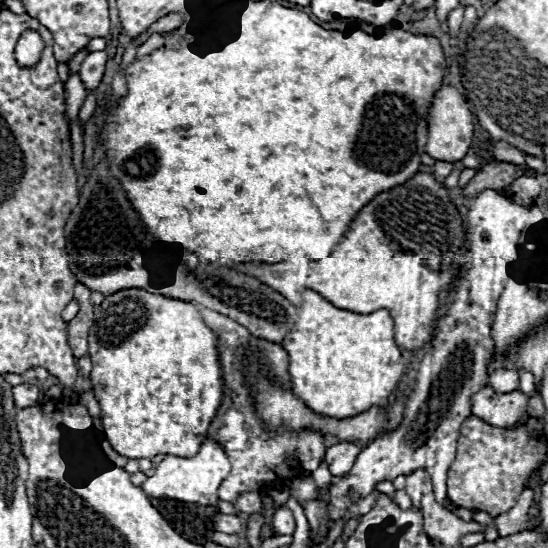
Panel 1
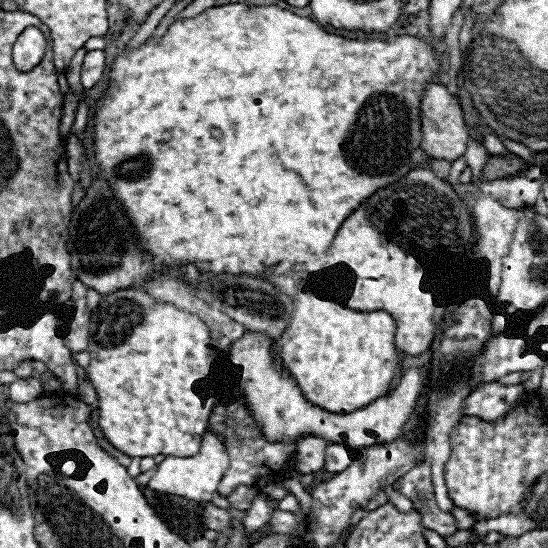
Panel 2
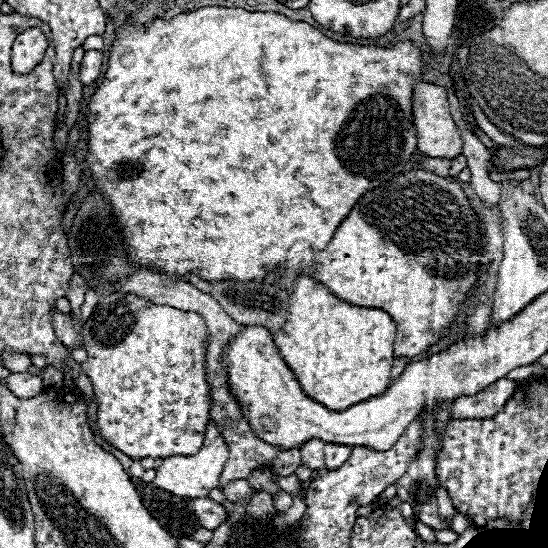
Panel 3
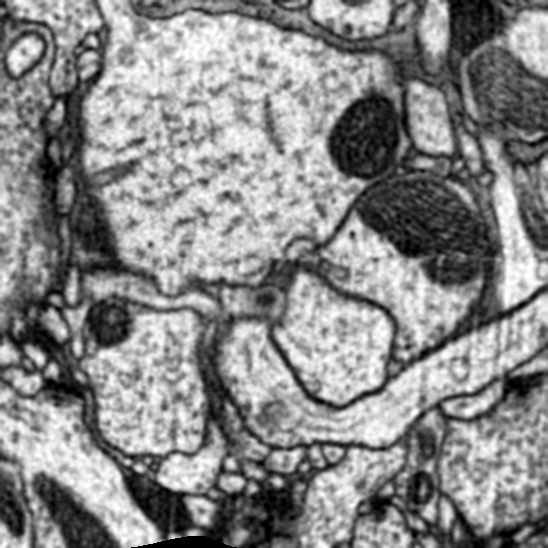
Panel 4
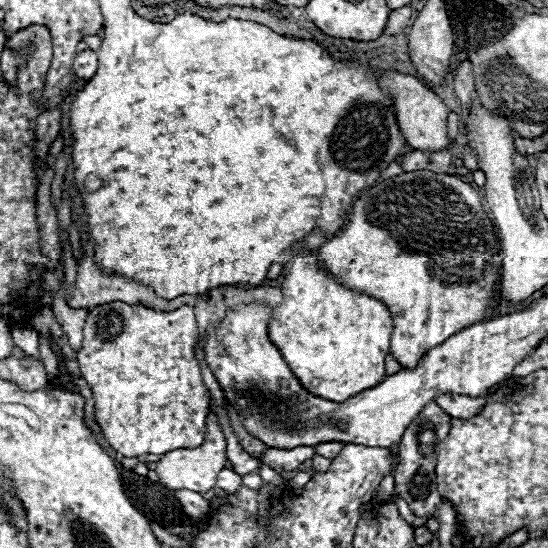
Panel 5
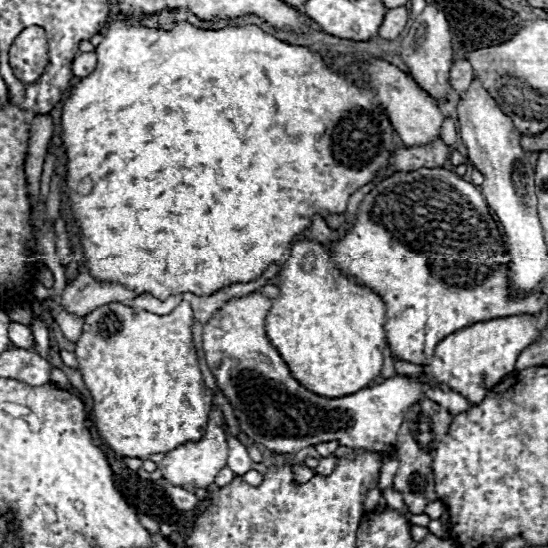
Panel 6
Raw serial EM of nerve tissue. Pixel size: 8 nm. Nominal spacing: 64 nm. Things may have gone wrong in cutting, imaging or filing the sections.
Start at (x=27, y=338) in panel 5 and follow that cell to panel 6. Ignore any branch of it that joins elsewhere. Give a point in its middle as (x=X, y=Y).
(x=21, y=335)

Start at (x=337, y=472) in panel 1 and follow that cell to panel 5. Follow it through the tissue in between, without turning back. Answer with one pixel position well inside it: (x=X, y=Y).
(x=331, y=451)

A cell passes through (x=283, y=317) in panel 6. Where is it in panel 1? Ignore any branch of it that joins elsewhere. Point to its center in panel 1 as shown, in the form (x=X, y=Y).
(x=341, y=362)

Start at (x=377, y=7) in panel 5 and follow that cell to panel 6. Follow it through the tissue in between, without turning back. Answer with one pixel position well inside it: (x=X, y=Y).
(x=347, y=5)

